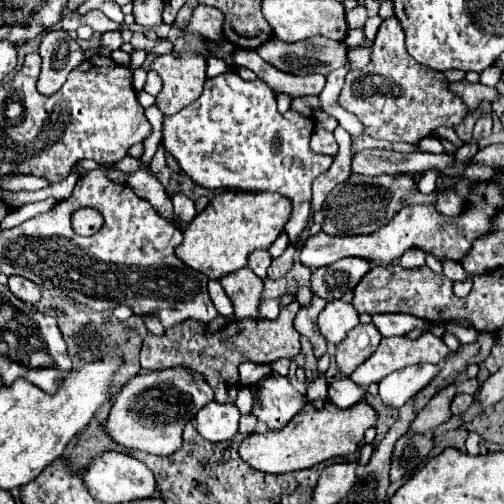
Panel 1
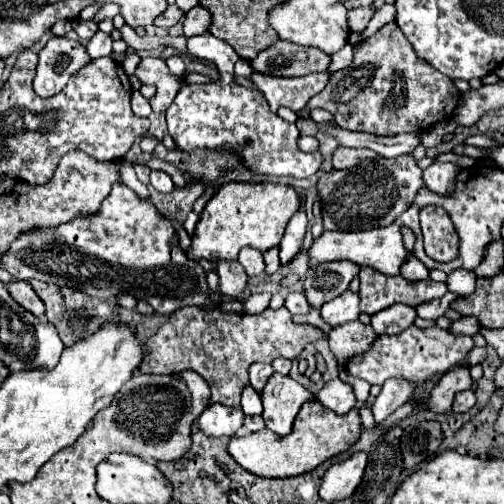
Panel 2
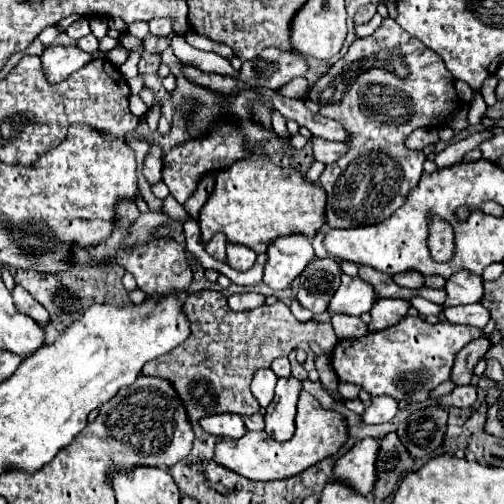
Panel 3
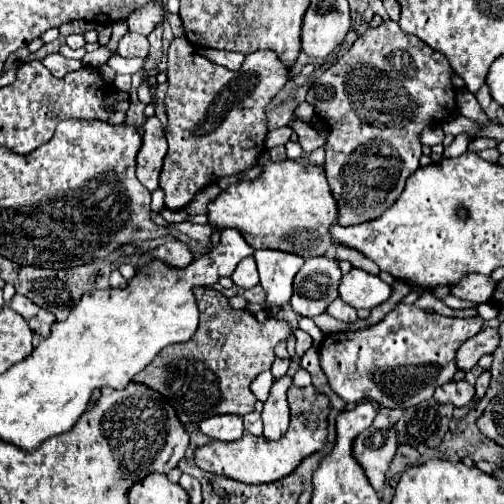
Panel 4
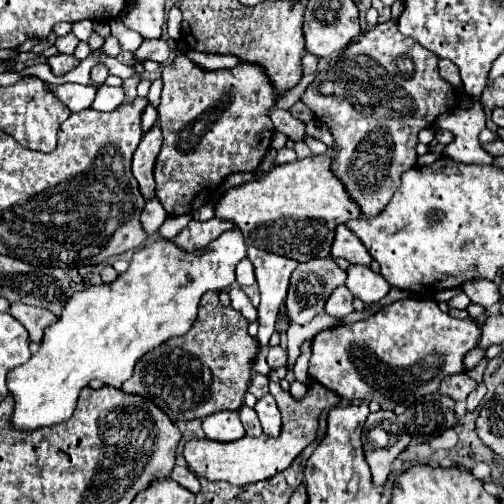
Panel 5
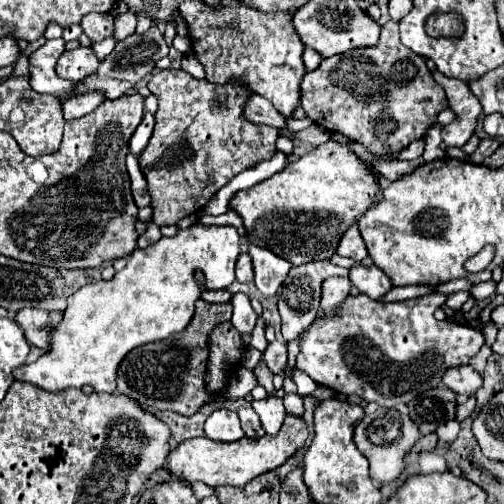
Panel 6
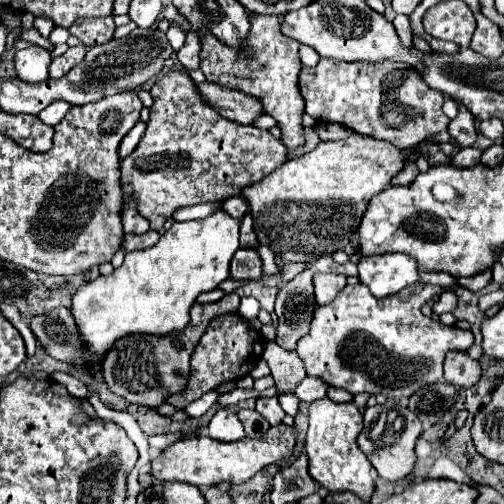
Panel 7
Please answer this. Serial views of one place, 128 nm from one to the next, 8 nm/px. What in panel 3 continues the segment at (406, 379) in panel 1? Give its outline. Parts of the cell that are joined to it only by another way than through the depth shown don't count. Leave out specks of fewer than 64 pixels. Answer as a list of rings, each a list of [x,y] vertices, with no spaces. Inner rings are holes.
[[[376,396],[376,398],[372,398],[372,402],[366,408],[366,412],[362,414],[362,418],[368,424],[390,422],[396,416],[398,410],[400,410],[398,408],[398,400],[394,400],[392,396]]]

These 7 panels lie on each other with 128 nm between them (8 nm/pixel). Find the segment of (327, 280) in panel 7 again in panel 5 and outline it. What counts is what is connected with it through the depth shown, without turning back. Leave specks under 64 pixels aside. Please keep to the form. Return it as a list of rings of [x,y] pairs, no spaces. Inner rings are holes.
[[[340,286],[336,288],[336,292],[332,292],[332,296],[328,298],[328,304],[326,304],[326,312],[334,318],[346,318],[348,314],[354,312],[354,306],[352,306],[352,300],[354,296],[348,292],[346,286]]]

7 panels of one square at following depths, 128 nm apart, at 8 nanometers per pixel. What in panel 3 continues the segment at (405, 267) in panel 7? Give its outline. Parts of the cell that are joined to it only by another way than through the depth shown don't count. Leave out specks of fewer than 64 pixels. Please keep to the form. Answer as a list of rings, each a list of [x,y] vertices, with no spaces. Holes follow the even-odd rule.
[[[318,232],[312,242],[312,246],[313,246],[315,255],[318,258],[330,257],[333,260],[336,260],[336,262],[338,262],[338,264],[340,264],[342,262],[342,260],[340,260],[340,258],[336,258],[335,256],[332,256],[331,254],[328,254],[328,252],[324,248],[322,240],[324,240],[324,234],[322,232]],[[342,276],[342,284],[328,304],[328,312],[360,316],[362,312],[370,312],[372,302],[374,302],[374,292],[372,292],[370,284],[366,284],[360,278]]]

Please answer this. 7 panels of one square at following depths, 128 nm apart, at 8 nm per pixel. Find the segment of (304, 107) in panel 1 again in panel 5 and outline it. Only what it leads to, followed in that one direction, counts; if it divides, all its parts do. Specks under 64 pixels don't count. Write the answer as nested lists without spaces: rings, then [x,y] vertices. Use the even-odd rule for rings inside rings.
[[[388,20],[388,22],[384,22],[384,24],[376,24],[376,26],[370,28],[366,34],[362,34],[362,40],[356,40],[354,44],[350,44],[350,46],[342,52],[342,56],[332,58],[332,60],[330,60],[330,66],[328,66],[326,70],[318,72],[318,74],[316,74],[316,80],[314,80],[314,82],[306,88],[306,92],[302,94],[302,102],[314,112],[316,122],[318,122],[318,124],[326,124],[326,126],[330,128],[330,132],[332,132],[332,136],[334,136],[334,146],[332,146],[332,174],[344,184],[348,196],[358,204],[360,214],[362,214],[364,218],[374,218],[374,216],[378,216],[378,214],[382,212],[382,208],[390,202],[392,194],[394,194],[396,188],[400,186],[402,174],[408,172],[408,170],[412,170],[412,168],[416,166],[416,158],[418,158],[418,154],[416,154],[418,132],[420,132],[422,128],[426,128],[426,126],[432,126],[440,114],[444,114],[444,112],[450,110],[450,102],[456,100],[454,86],[450,86],[450,84],[440,76],[440,72],[438,72],[438,60],[440,60],[438,56],[434,56],[430,50],[424,50],[416,40],[400,34],[400,30],[396,28],[396,20]]]

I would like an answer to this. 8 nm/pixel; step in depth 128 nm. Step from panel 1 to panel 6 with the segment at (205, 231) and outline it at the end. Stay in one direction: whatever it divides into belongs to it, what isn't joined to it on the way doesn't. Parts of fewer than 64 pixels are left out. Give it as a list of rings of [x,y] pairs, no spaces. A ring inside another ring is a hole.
[[[328,140],[326,144],[304,154],[302,158],[286,164],[286,168],[274,174],[272,178],[248,190],[236,192],[228,206],[244,220],[248,242],[278,254],[294,266],[300,266],[312,260],[328,260],[336,252],[340,236],[346,232],[346,228],[354,224],[370,208],[378,188],[378,180],[372,176],[364,160],[360,160],[346,146]]]

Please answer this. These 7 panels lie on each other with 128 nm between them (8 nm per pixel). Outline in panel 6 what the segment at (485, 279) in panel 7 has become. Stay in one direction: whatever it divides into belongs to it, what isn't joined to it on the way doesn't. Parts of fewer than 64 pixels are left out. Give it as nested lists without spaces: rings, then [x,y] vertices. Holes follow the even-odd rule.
[[[460,278],[460,280],[452,280],[452,282],[446,282],[446,284],[440,284],[440,286],[437,286],[436,292],[442,293],[444,296],[448,296],[448,294],[458,291],[469,291],[470,286],[472,286],[472,284],[470,284],[468,280]]]

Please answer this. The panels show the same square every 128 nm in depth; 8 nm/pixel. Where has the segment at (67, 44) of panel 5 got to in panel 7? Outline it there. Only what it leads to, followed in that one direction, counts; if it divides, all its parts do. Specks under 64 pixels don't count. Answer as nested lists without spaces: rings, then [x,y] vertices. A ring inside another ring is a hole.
[[[30,46],[16,52],[14,62],[18,78],[28,84],[38,84],[50,78],[48,68],[52,64],[52,52],[42,46]]]

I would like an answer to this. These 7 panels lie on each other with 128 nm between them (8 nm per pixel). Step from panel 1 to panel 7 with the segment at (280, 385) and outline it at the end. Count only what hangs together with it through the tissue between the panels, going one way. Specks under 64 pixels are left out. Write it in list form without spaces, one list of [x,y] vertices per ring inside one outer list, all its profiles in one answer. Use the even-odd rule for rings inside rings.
[[[258,398],[256,400],[256,410],[268,420],[270,426],[276,426],[282,422],[282,418],[286,416],[286,412],[282,410],[282,406],[278,404],[278,398]]]

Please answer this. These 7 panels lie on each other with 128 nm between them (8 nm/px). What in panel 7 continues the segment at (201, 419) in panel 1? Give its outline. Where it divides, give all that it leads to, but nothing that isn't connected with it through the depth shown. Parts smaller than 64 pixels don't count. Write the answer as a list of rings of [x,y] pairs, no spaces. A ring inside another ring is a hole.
[[[222,408],[208,422],[208,436],[220,442],[236,442],[244,438],[244,428],[234,412]]]

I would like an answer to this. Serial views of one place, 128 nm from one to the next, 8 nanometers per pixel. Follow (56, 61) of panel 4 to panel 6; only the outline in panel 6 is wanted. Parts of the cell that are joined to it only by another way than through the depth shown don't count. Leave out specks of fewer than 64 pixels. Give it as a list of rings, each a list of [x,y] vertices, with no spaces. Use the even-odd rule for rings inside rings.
[[[78,48],[70,54],[64,52],[60,58],[58,58],[58,64],[56,64],[56,74],[60,78],[66,78],[66,80],[84,80],[88,76],[92,76],[96,70],[98,70],[98,58],[92,54],[90,48]]]

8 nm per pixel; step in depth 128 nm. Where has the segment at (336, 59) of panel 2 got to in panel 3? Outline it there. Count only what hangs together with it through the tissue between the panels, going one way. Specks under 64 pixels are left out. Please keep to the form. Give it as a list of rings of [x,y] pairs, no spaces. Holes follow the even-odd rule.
[[[296,78],[290,80],[288,84],[284,84],[278,92],[284,98],[294,98],[294,100],[306,100],[308,98],[308,90],[310,90],[310,82],[306,78]],[[274,110],[271,118],[274,131],[282,138],[289,139],[290,134],[287,129],[287,120],[276,110]]]

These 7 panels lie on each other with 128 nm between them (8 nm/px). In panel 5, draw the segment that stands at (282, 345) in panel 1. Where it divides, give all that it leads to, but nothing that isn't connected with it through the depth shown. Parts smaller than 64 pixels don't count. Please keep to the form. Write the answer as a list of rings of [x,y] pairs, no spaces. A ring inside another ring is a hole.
[[[206,292],[200,300],[198,320],[188,336],[172,338],[148,352],[136,364],[134,376],[122,384],[122,390],[146,396],[172,420],[194,420],[222,410],[240,410],[258,352],[258,340],[248,334],[248,320],[238,310],[222,306],[218,292]]]

